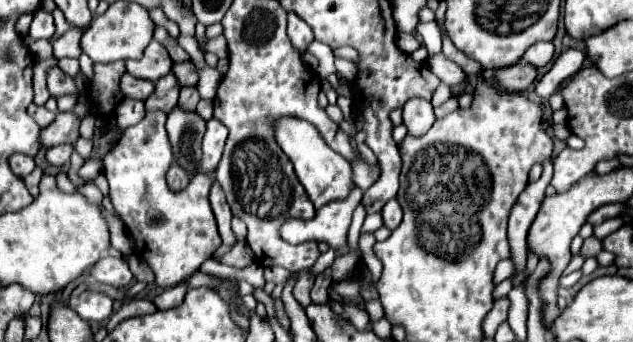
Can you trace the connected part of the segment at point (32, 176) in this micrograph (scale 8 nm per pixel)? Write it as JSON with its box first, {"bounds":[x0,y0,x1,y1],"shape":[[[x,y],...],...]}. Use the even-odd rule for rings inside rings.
{"bounds":[24,168,42,196],"shape":[[[34,168],[26,178],[24,178],[24,182],[26,182],[26,188],[30,190],[30,194],[32,196],[36,196],[38,194],[38,182],[40,182],[40,178],[42,178],[42,168]]]}

